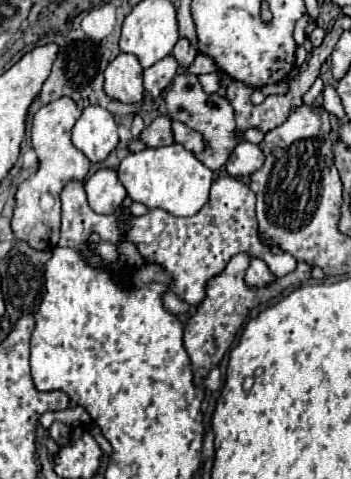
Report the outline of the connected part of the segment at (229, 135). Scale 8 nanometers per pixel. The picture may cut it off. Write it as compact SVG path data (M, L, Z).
M181 72L173 78L173 84L167 88L165 92L165 108L171 120L179 120L189 128L193 128L201 133L205 140L205 148L201 154L197 154L197 158L209 166L211 170L219 170L229 154L233 152L233 148L239 144L237 134L235 134L235 116L233 116L233 106L229 104L227 98L219 96L219 94L207 94L199 82L199 76L191 74L191 72Z

